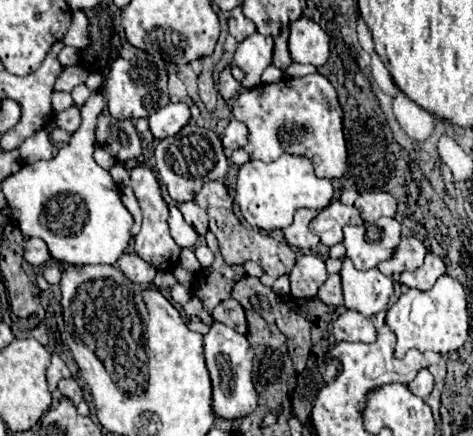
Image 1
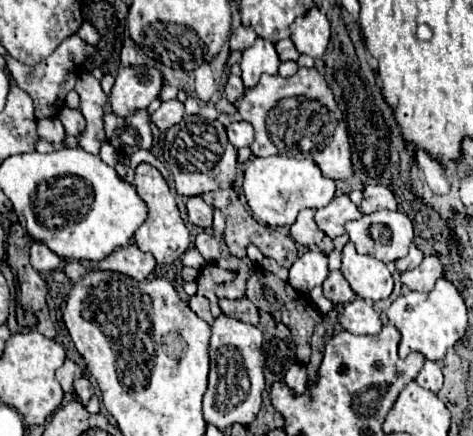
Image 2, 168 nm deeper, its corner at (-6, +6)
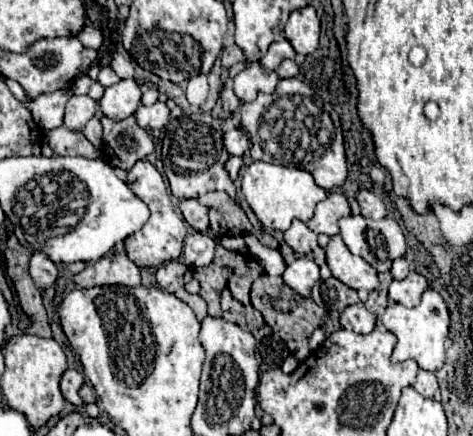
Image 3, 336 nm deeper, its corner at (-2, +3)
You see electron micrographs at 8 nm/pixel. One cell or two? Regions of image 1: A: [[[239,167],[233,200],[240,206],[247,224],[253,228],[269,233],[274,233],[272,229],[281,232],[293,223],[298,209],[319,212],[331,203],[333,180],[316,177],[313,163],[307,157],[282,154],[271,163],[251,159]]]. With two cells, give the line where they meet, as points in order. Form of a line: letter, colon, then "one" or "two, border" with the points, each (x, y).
A: one

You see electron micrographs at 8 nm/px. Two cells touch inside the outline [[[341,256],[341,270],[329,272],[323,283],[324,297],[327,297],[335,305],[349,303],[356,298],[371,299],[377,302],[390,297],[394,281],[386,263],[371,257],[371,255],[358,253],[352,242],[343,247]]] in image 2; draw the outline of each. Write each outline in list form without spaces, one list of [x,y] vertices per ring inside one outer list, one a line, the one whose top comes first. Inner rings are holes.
[[[352,242],[343,247],[341,256],[341,273],[357,298],[377,302],[390,297],[394,281],[386,263],[358,253]]]
[[[341,270],[329,272],[323,283],[323,290],[324,297],[327,297],[335,305],[349,303],[357,298]]]

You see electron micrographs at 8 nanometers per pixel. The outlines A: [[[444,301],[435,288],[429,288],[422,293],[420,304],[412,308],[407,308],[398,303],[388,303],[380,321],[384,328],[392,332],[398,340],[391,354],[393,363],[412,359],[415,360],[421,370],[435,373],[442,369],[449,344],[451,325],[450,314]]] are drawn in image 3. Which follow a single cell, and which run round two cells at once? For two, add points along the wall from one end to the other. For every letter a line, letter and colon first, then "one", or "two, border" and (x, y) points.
A: one

